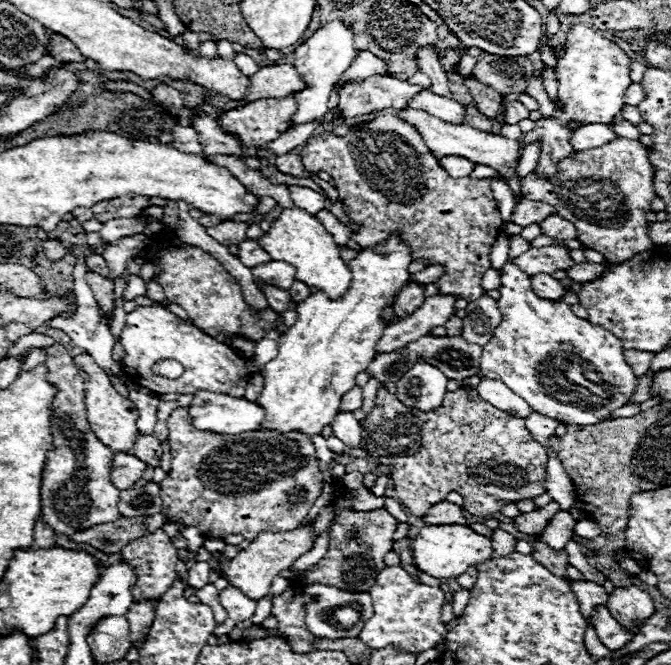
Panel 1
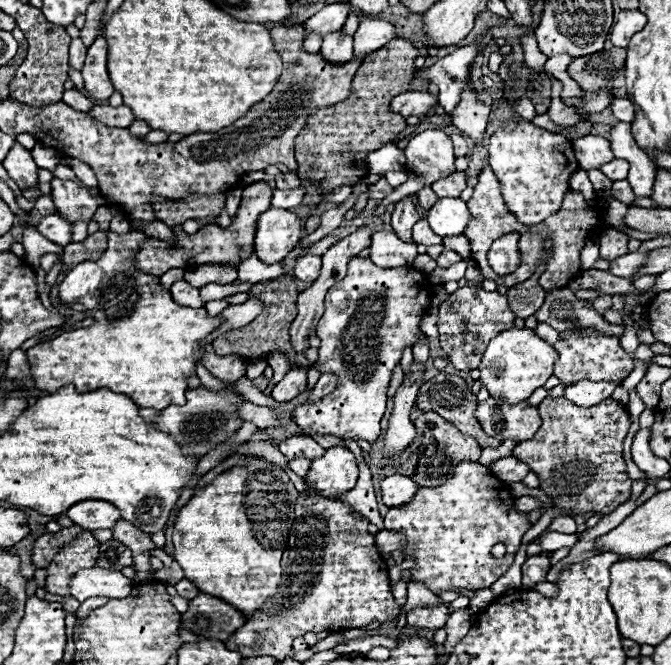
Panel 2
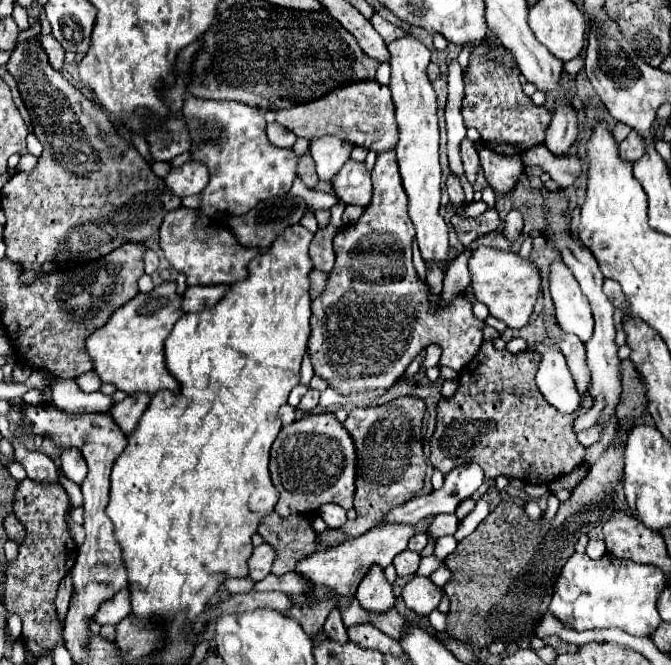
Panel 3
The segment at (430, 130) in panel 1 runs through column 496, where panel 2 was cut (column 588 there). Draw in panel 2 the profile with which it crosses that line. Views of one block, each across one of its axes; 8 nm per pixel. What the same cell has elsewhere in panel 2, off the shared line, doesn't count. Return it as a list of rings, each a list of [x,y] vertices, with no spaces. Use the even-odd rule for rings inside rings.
[[[582,136],[572,140],[574,144],[574,152],[578,158],[578,164],[582,170],[600,170],[604,164],[608,164],[610,160],[614,160],[610,142],[602,136]]]

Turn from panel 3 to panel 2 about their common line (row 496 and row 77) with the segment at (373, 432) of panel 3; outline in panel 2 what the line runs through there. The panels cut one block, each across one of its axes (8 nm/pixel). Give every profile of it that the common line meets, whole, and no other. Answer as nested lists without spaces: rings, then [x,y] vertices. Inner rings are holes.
[[[396,38],[388,42],[384,48],[366,56],[354,76],[352,94],[348,100],[334,104],[330,108],[314,110],[306,126],[296,136],[296,160],[298,160],[298,176],[306,176],[306,196],[302,200],[304,206],[320,204],[320,194],[324,190],[332,190],[342,184],[356,184],[366,176],[366,156],[382,148],[384,144],[398,144],[398,132],[406,128],[406,120],[400,114],[388,110],[388,104],[394,96],[408,90],[414,80],[414,58],[418,56],[418,48],[414,48],[408,40]]]

